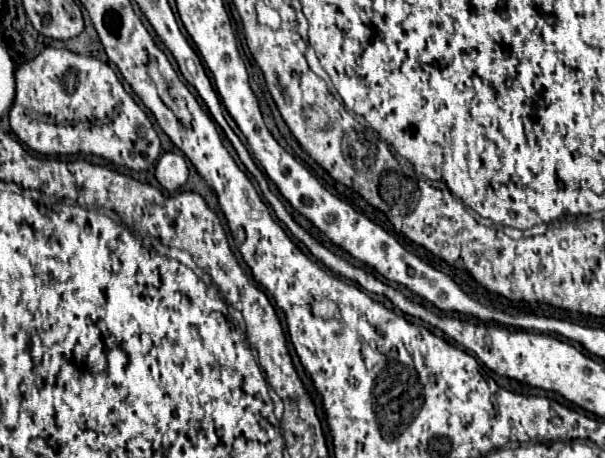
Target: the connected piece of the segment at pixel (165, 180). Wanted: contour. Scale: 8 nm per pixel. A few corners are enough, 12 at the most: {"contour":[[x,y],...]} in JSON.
{"contour":[[166,152],[156,162],[156,180],[176,192],[188,178],[182,154]]}

